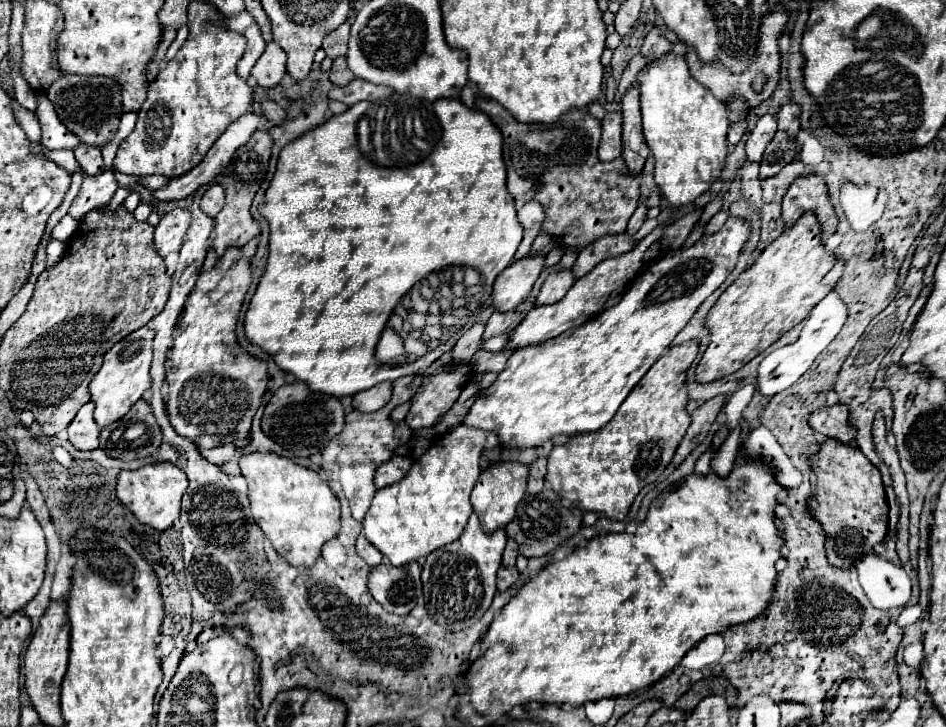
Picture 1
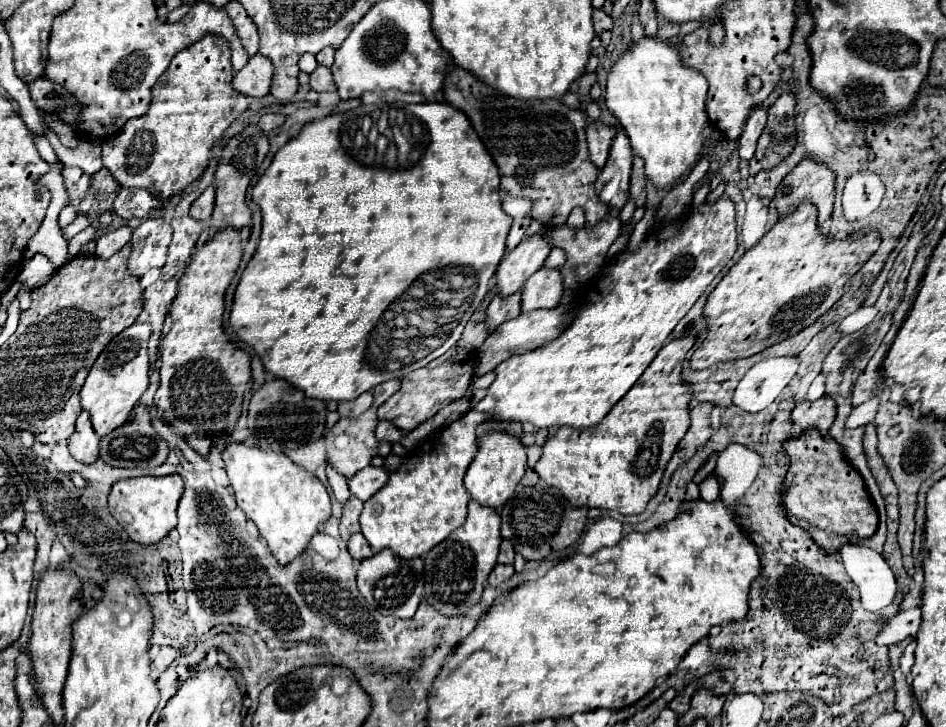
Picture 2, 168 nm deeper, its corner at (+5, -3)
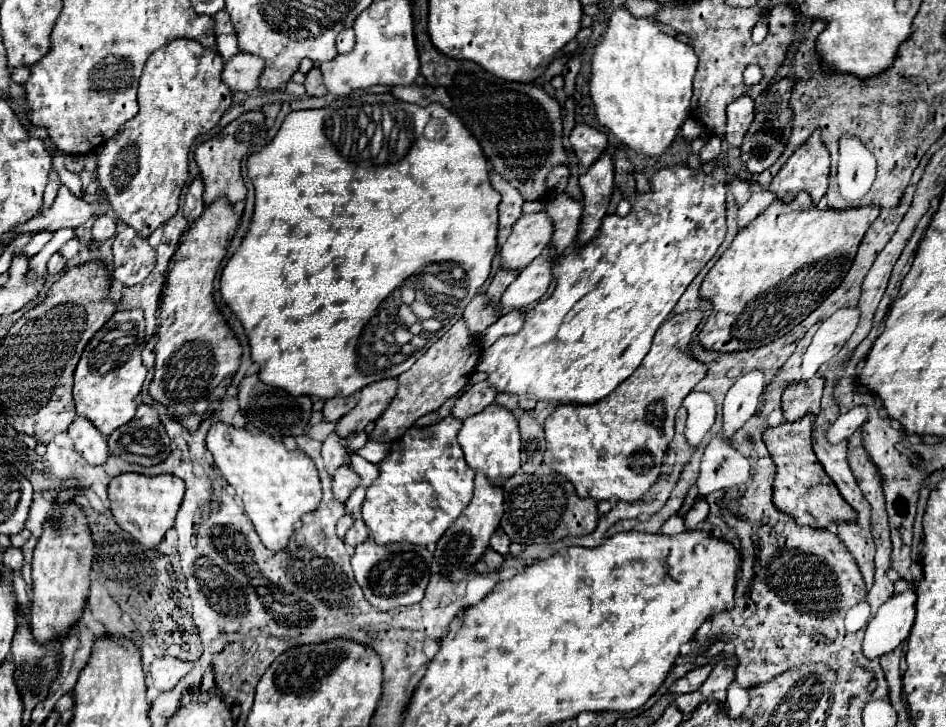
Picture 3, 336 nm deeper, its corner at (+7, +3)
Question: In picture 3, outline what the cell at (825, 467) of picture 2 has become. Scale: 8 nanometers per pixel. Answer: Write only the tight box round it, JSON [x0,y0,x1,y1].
[763,416,855,528]

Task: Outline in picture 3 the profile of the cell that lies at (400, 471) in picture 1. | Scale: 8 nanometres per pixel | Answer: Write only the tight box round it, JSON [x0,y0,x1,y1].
[333,466,361,502]

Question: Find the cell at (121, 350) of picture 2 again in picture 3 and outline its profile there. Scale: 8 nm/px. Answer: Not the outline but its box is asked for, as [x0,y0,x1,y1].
[73,310,147,436]

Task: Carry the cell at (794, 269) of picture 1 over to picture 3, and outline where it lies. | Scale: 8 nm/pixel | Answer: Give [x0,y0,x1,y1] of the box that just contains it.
[699,192,881,352]

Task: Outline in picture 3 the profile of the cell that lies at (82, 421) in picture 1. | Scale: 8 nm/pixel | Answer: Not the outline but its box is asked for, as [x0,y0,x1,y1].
[67,418,109,464]

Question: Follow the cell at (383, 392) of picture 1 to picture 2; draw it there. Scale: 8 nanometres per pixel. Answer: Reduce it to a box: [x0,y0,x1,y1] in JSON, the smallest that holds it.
[339,392,373,416]

